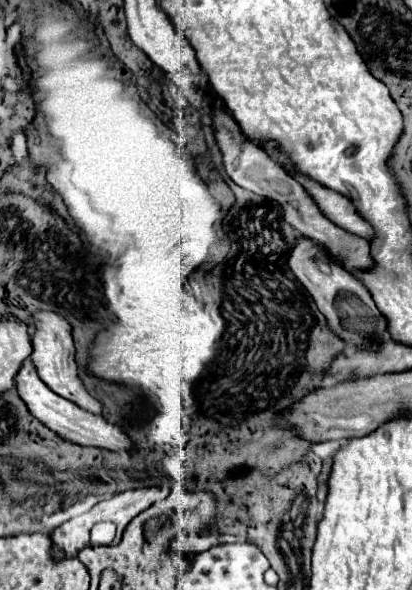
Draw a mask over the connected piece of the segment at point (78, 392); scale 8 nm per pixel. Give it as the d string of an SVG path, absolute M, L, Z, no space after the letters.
M37 311L35 313L35 353L31 353L31 361L37 367L39 379L57 395L73 401L81 409L87 409L91 413L101 413L99 403L85 391L83 381L77 377L77 365L75 365L75 347L71 339L71 327L67 327L65 319L59 319L57 313L49 311Z

